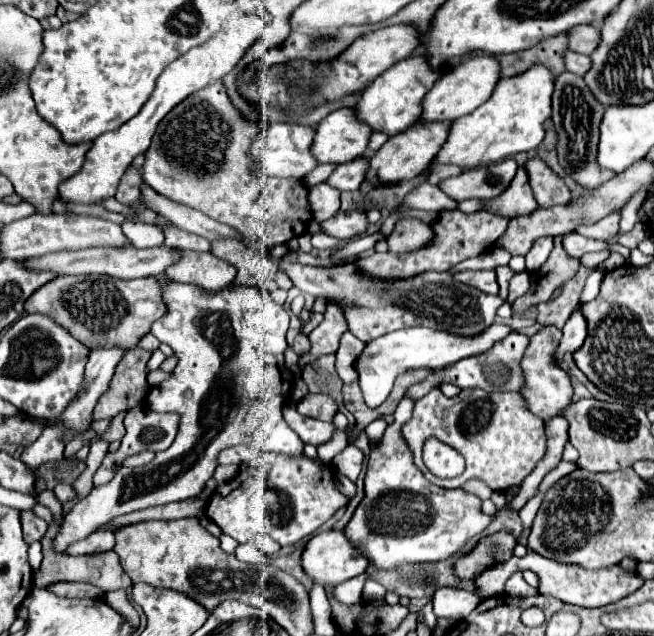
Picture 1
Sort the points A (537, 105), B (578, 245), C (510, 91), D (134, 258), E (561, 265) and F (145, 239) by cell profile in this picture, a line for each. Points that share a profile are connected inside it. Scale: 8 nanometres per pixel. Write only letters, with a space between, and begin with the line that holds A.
A C
B
D
E
F

